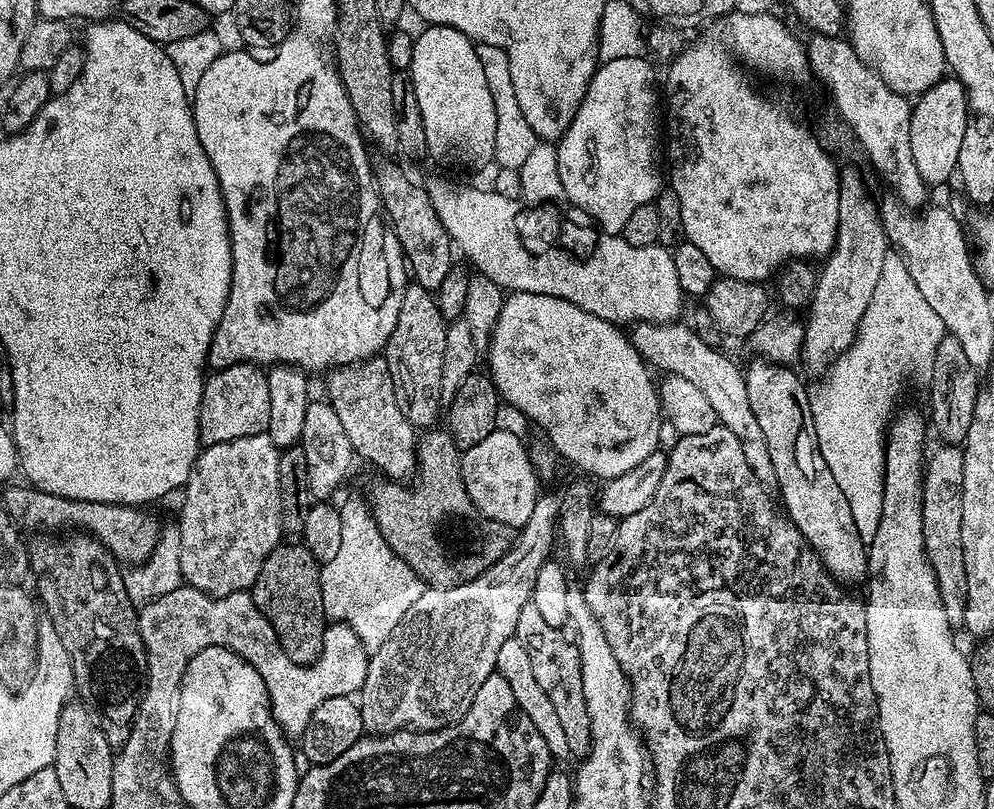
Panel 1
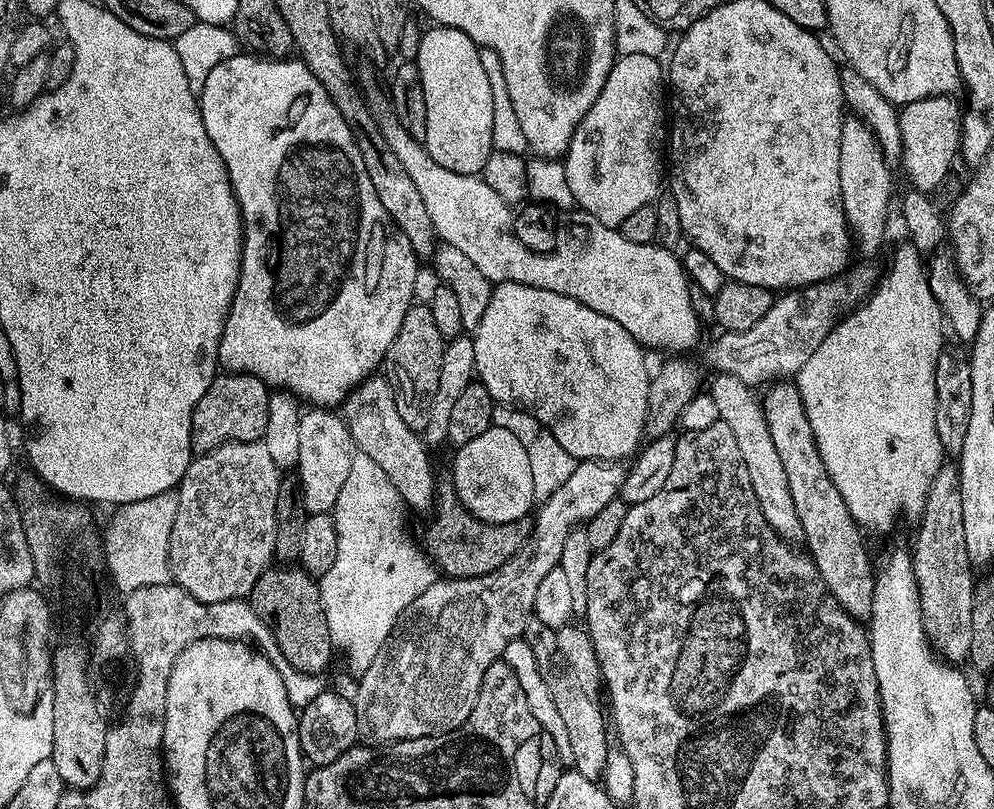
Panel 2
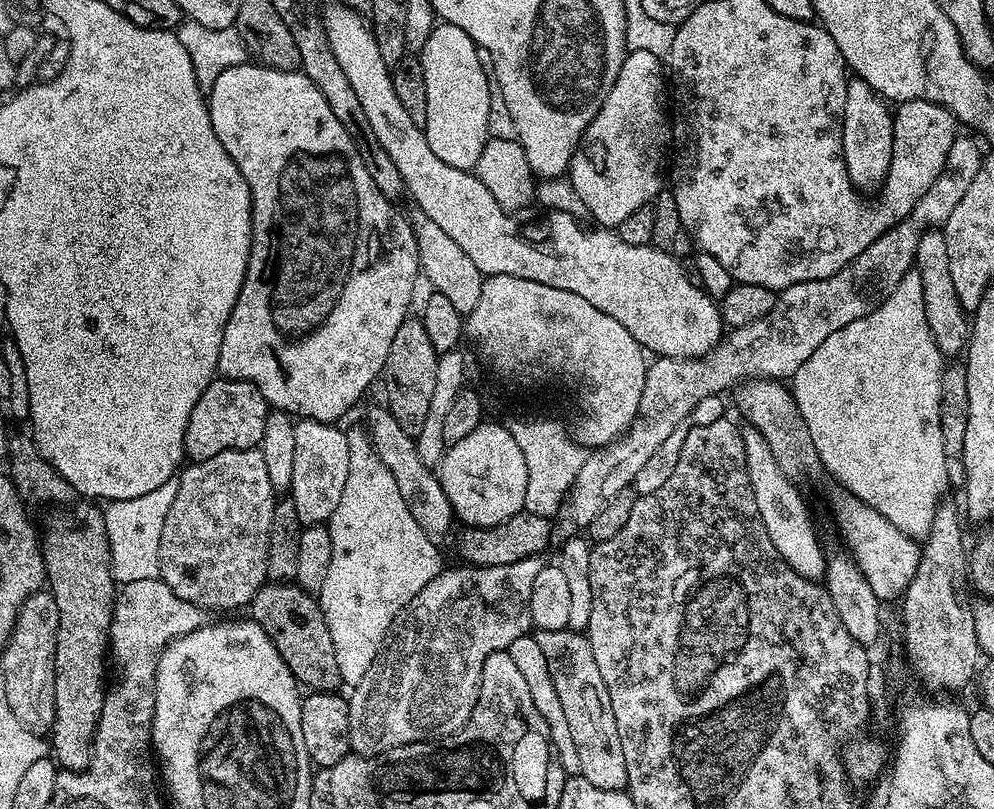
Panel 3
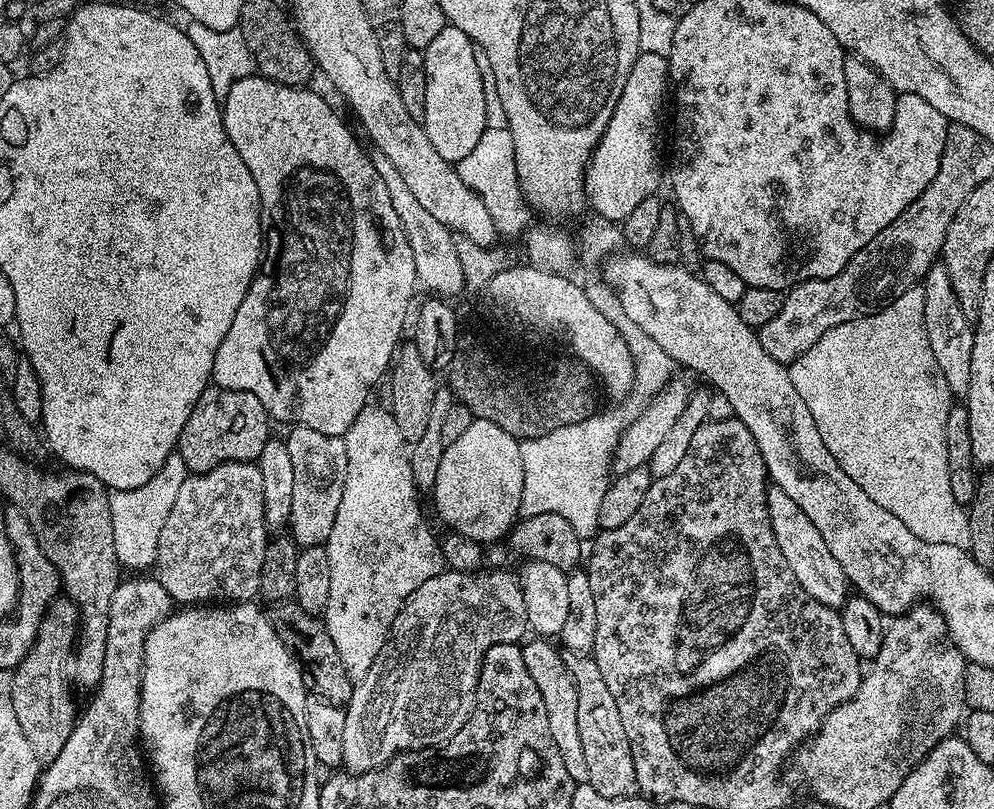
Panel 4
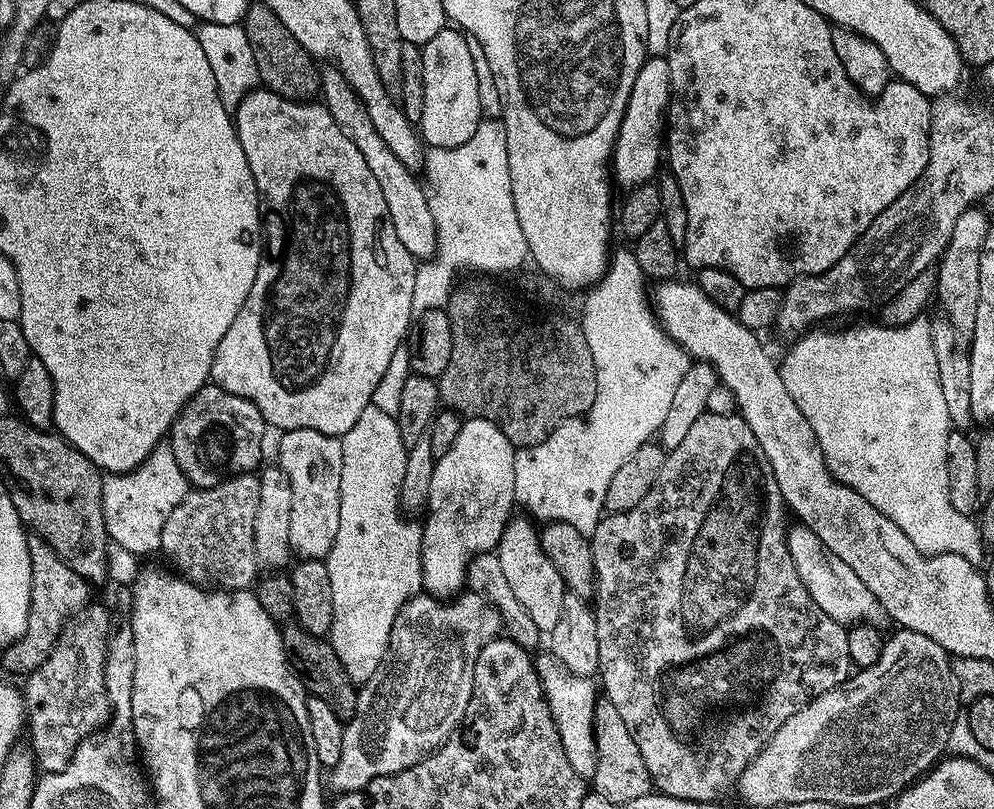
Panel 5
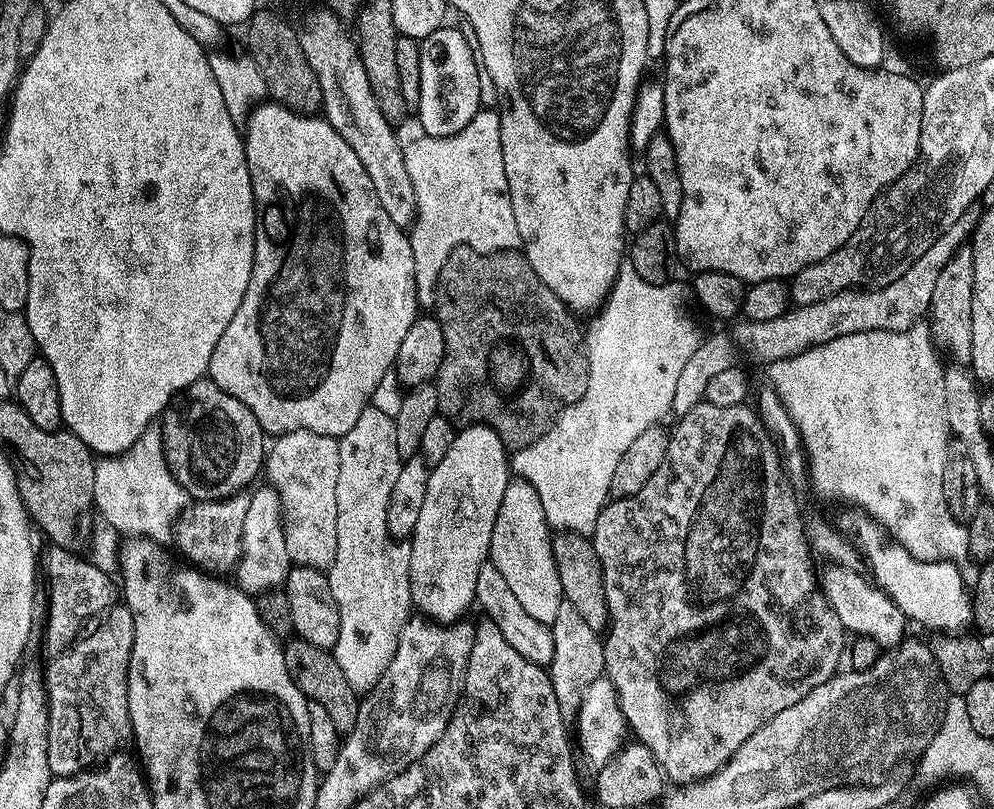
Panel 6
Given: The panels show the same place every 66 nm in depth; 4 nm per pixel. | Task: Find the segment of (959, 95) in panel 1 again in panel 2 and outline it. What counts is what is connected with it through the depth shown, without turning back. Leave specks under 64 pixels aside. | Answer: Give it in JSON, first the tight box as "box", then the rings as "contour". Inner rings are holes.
{"box":[899,96,962,193],"contour":[[[931,96],[910,102],[899,109],[902,130],[902,165],[913,189],[935,193],[935,188],[948,176],[952,163],[957,163],[960,151],[960,121],[962,104],[952,96]]]}

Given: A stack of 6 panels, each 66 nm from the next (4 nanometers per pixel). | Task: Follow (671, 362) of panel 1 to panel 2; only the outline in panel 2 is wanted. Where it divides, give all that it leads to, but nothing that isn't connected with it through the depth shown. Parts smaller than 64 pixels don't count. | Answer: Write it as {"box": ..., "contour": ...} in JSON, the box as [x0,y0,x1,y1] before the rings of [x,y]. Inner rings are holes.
{"box":[710,374,803,542],"contour":[[[727,374],[715,378],[717,380],[710,388],[710,395],[714,398],[714,406],[718,406],[719,423],[728,424],[730,430],[734,430],[742,462],[746,462],[746,474],[750,474],[750,486],[754,486],[754,498],[758,498],[758,506],[762,506],[766,522],[770,522],[770,526],[782,539],[789,542],[803,541],[802,522],[798,518],[798,509],[794,507],[794,497],[790,494],[782,458],[778,458],[774,438],[770,438],[770,430],[766,426],[763,403],[752,393],[755,391],[738,378]]]}

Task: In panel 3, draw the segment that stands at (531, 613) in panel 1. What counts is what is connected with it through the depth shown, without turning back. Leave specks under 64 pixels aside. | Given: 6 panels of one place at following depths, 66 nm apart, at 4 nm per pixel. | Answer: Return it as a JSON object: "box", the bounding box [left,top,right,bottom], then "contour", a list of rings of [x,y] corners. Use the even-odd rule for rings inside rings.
{"box":[535,627,627,792],"contour":[[[567,627],[562,630],[539,630],[535,637],[546,654],[552,681],[558,690],[562,710],[566,713],[570,734],[574,737],[574,747],[578,749],[580,775],[590,782],[590,786],[598,786],[602,790],[618,792],[627,789],[624,740],[618,734],[618,722],[610,706],[610,690],[606,690],[606,682],[602,682],[602,673],[598,671],[598,662],[594,662],[594,650],[587,635]]]}

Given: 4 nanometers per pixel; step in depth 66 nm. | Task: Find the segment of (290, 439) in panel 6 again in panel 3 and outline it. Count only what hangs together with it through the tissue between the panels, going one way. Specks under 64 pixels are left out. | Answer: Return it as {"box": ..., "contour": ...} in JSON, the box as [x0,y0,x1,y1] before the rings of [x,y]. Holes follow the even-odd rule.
{"box":[290,419,350,525],"contour":[[[297,419],[294,423],[294,474],[290,498],[298,510],[301,525],[324,524],[334,514],[342,489],[346,487],[346,474],[350,470],[350,444],[347,431],[336,424],[323,424],[317,420]]]}

